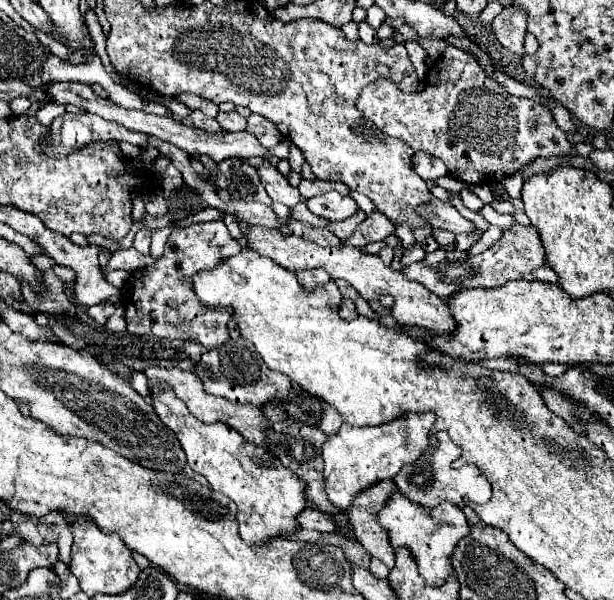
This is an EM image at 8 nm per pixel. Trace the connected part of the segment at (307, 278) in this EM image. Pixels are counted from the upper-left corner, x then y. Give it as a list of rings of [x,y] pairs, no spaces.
[[[322,268],[296,272],[296,278],[298,278],[298,282],[302,284],[304,294],[310,294],[310,292],[314,292],[316,288],[322,288],[326,282],[330,282],[330,276],[328,276]]]

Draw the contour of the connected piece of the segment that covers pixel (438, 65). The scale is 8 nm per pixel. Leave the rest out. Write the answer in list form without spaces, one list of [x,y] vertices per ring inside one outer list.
[[[446,46],[442,56],[430,66],[422,94],[402,96],[402,92],[390,80],[378,80],[360,94],[358,110],[388,136],[404,140],[414,150],[426,150],[438,156],[446,164],[448,174],[452,174],[452,178],[464,180],[466,184],[498,184],[504,178],[516,174],[526,162],[534,158],[568,156],[572,148],[566,134],[556,126],[550,108],[534,100],[508,94],[498,82],[484,74],[472,54],[454,46]]]

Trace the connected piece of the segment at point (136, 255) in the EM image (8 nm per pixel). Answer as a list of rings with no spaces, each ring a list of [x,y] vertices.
[[[128,248],[128,250],[118,250],[110,256],[108,270],[124,268],[128,272],[134,272],[138,268],[146,268],[146,266],[152,266],[152,264],[154,264],[152,256],[142,256],[140,252],[134,252],[134,248]]]

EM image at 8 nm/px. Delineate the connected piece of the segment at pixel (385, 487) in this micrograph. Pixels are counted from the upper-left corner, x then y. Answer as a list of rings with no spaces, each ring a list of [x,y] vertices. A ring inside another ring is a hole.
[[[386,480],[372,484],[370,488],[354,496],[354,504],[348,508],[348,520],[356,534],[356,540],[370,552],[370,556],[382,560],[388,568],[394,566],[394,548],[388,542],[388,534],[376,524],[376,512],[386,504],[390,492],[394,492],[394,482]]]

